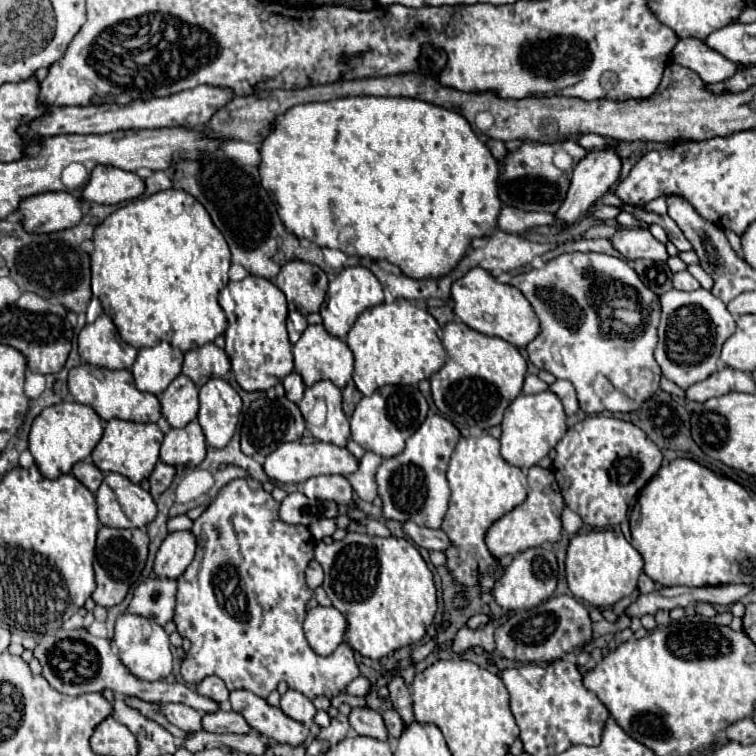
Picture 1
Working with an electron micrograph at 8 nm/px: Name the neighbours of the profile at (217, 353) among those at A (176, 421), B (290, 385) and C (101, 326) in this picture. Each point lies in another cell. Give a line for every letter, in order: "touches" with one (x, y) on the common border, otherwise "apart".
A: touches (191, 380)
B: apart
C: apart

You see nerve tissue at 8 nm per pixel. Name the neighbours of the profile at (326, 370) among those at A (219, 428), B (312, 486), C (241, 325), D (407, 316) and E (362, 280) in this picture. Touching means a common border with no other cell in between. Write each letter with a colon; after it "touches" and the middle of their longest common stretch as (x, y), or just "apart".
A: apart
B: apart
C: touches (292, 358)
D: touches (353, 358)
E: touches (331, 334)

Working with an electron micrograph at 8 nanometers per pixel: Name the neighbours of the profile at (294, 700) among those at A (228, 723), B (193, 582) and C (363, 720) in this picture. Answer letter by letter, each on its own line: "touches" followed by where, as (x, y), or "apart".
A: apart
B: touches (301, 693)
C: apart

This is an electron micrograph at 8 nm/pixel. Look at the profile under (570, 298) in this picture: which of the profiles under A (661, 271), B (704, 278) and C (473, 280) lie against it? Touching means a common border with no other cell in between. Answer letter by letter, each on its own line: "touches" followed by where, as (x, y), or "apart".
A: touches (642, 281)
B: apart
C: touches (531, 307)

